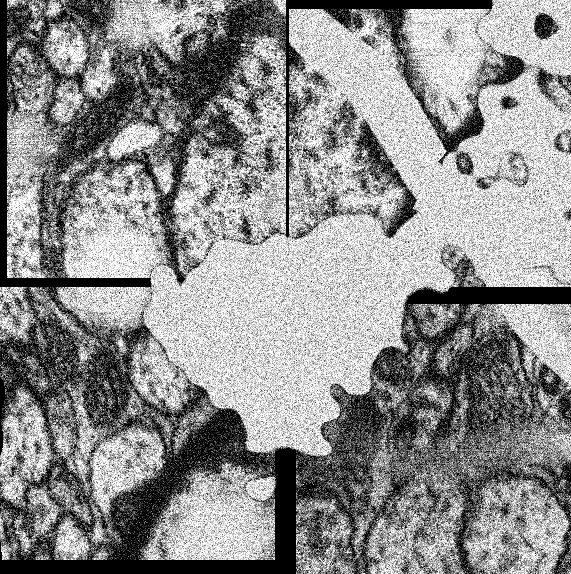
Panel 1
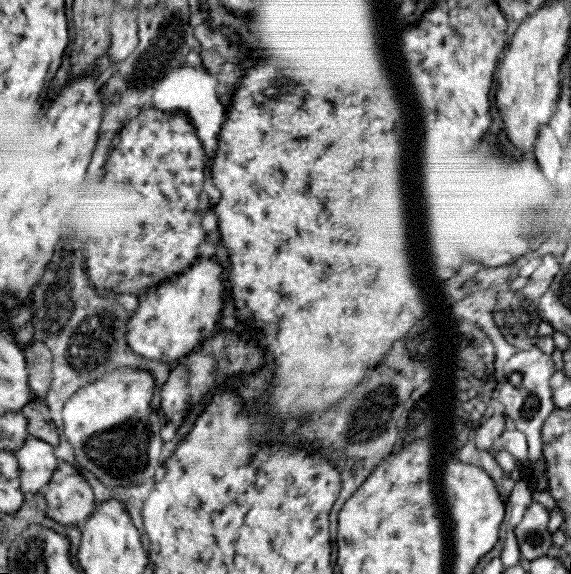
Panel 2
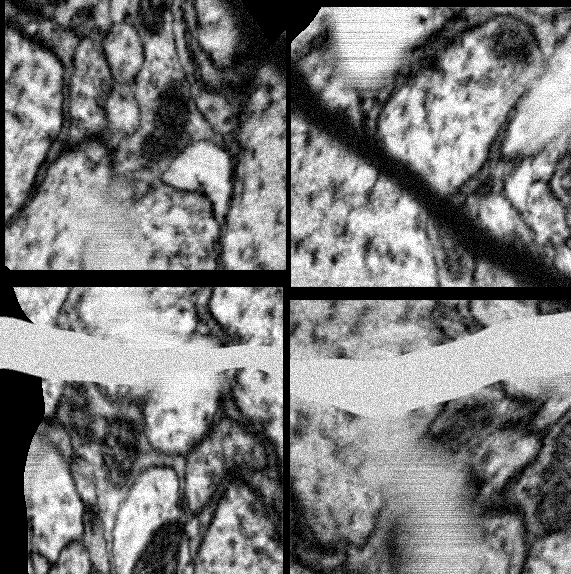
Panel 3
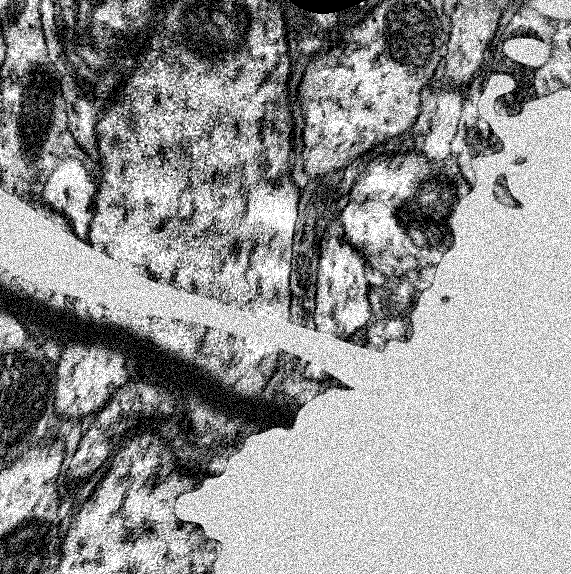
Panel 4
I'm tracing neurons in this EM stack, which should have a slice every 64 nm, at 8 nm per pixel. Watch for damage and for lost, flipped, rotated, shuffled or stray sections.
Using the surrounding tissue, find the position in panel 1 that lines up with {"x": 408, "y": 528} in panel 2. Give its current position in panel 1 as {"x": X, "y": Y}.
{"x": 431, "y": 555}

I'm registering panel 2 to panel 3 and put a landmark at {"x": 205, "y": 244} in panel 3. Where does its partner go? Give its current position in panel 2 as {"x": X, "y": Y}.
{"x": 192, "y": 167}

